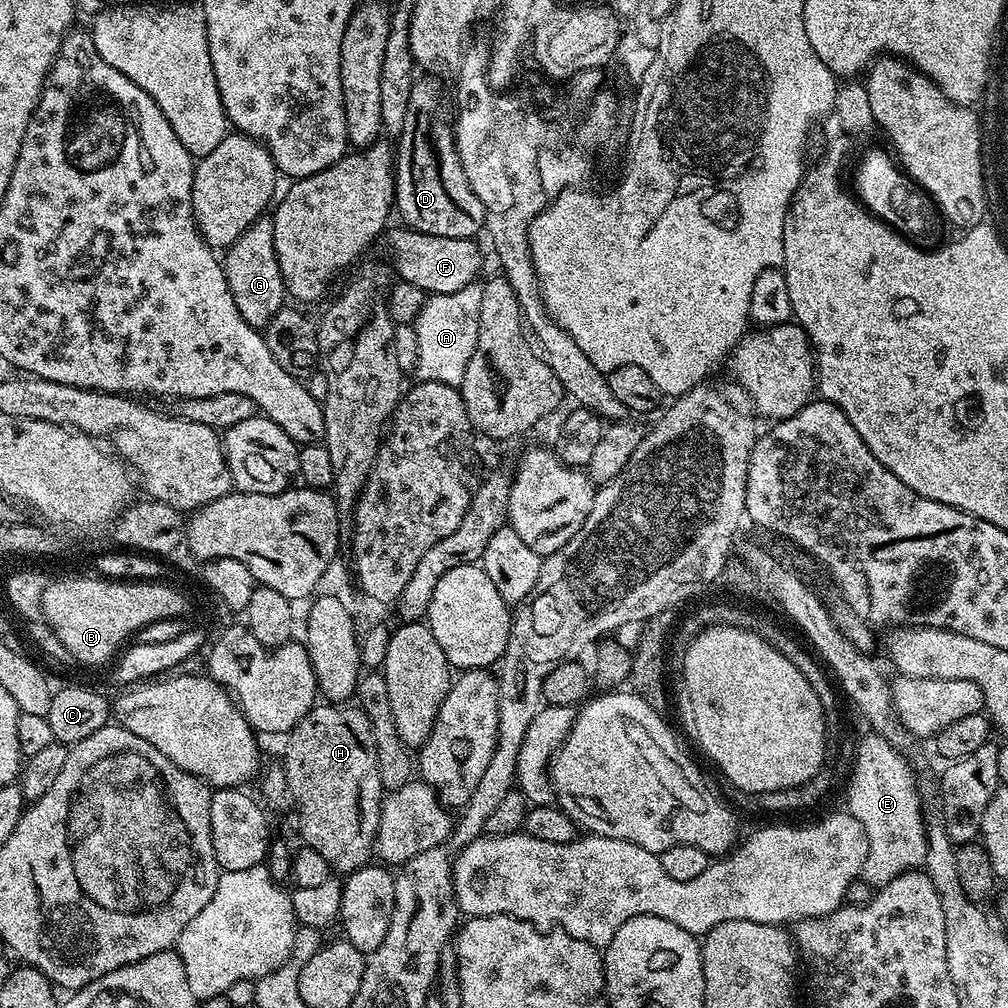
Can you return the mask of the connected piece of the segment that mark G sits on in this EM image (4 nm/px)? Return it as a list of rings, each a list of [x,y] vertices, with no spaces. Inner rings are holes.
[[[261,218],[252,223],[227,249],[222,264],[224,276],[228,279],[228,289],[238,306],[238,314],[251,328],[263,330],[271,322],[279,308],[285,307],[286,289],[282,270],[274,250],[274,230],[267,219]]]

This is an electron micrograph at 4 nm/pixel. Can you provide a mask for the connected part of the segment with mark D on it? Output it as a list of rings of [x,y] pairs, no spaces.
[[[417,79],[410,90],[405,125],[394,150],[394,204],[398,212],[400,208],[401,214],[404,215],[403,223],[407,227],[416,228],[426,234],[467,240],[475,237],[475,232],[480,232],[485,227],[483,204],[470,188],[456,152],[453,125],[440,109],[440,84],[436,80]]]

